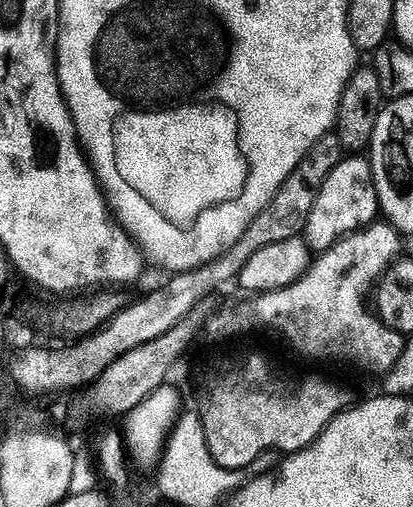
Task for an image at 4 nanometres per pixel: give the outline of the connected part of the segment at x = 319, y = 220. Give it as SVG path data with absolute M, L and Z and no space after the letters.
M349 156L327 176L315 206L308 215L303 239L310 251L320 254L338 241L376 221L380 213L378 194L374 188L373 168L363 156Z

